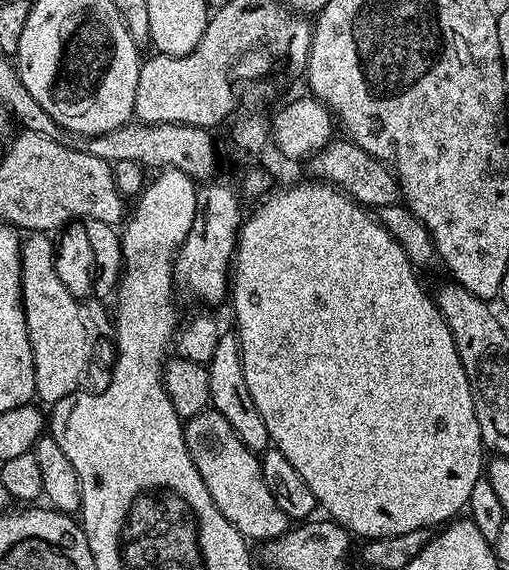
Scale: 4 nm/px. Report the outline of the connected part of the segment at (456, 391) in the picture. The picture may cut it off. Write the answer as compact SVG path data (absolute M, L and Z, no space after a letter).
M324 181L308 182L285 187L278 195L266 194L258 202L262 203L254 209L253 216L242 222L237 235L237 254L233 256L231 268L231 300L247 389L251 389L251 397L255 397L263 425L267 425L270 444L291 461L295 473L299 473L299 477L307 481L311 493L315 493L318 508L334 523L354 536L362 535L360 538L365 541L444 525L466 510L471 488L475 481L483 478L481 430L475 417L471 385L459 361L451 329L447 329L436 298L421 288L412 261L403 253L399 241L387 233L380 218Z

